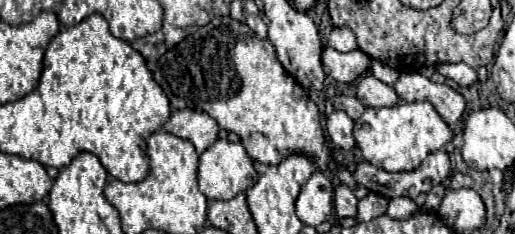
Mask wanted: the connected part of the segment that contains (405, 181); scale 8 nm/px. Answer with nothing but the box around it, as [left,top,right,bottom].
[352,149,450,199]

